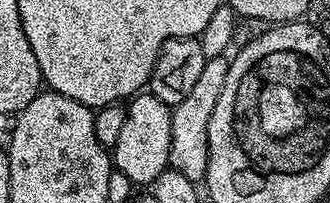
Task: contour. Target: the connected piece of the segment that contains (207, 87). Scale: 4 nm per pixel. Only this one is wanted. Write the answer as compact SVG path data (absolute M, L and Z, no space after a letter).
M226 57L207 59L200 78L189 91L188 97L180 105L172 108L172 149L170 150L169 170L184 173L188 181L201 184L206 178L208 169L208 121L212 121L212 109L224 90L224 81L228 78L230 59Z

